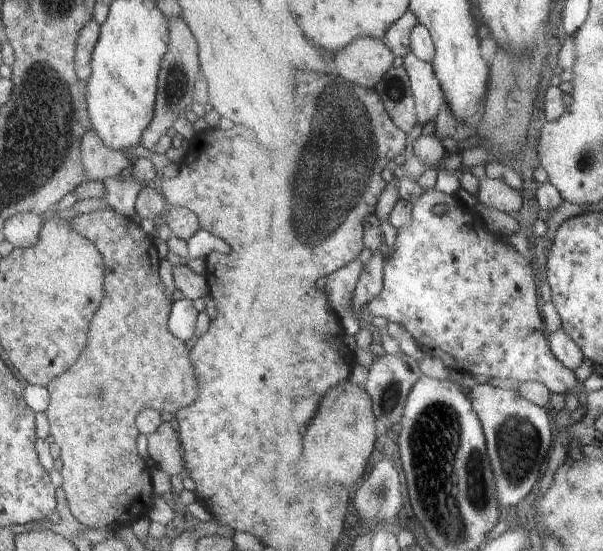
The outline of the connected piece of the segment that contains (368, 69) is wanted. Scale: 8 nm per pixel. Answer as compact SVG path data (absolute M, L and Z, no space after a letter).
M361 37L337 55L338 73L355 85L376 89L395 65L395 53L386 40Z

